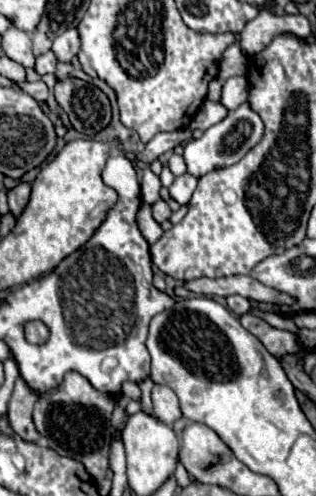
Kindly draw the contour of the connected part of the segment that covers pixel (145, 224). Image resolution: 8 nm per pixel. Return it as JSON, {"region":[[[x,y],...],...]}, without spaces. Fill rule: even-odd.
{"region":[[[147,203],[141,205],[139,215],[137,215],[137,223],[139,223],[139,229],[141,229],[143,237],[147,239],[147,243],[155,243],[155,241],[163,235],[163,229],[161,229],[159,223],[151,217],[151,207],[149,207]]]}

